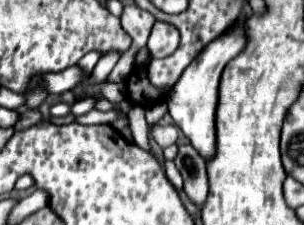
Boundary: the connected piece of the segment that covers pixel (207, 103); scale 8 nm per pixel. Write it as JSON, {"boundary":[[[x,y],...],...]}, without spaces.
{"boundary":[[[246,20],[240,24],[232,24],[230,28],[226,28],[226,32],[222,32],[222,36],[218,36],[206,48],[202,48],[202,52],[198,52],[194,62],[190,62],[190,66],[182,72],[180,80],[174,84],[174,88],[166,96],[168,112],[174,120],[174,124],[190,138],[190,144],[204,158],[210,158],[214,154],[214,136],[216,136],[214,134],[214,112],[216,112],[216,102],[218,102],[220,74],[222,74],[224,66],[232,58],[236,58],[238,52],[242,52],[246,48],[246,44],[248,44]]]}

